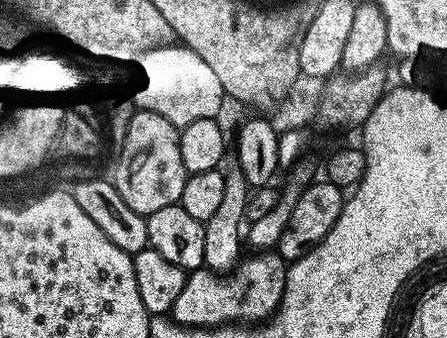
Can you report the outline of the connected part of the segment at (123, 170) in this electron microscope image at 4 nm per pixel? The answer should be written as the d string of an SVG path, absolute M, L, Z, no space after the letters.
M137 109L133 119L130 120L129 128L126 129L124 142L118 146L118 152L120 152L120 159L116 162L114 185L118 196L122 196L122 200L126 200L130 208L134 208L134 212L147 216L158 212L158 208L166 208L179 203L186 177L182 164L180 130L170 120L166 120L166 116L158 116L158 112L153 110Z

